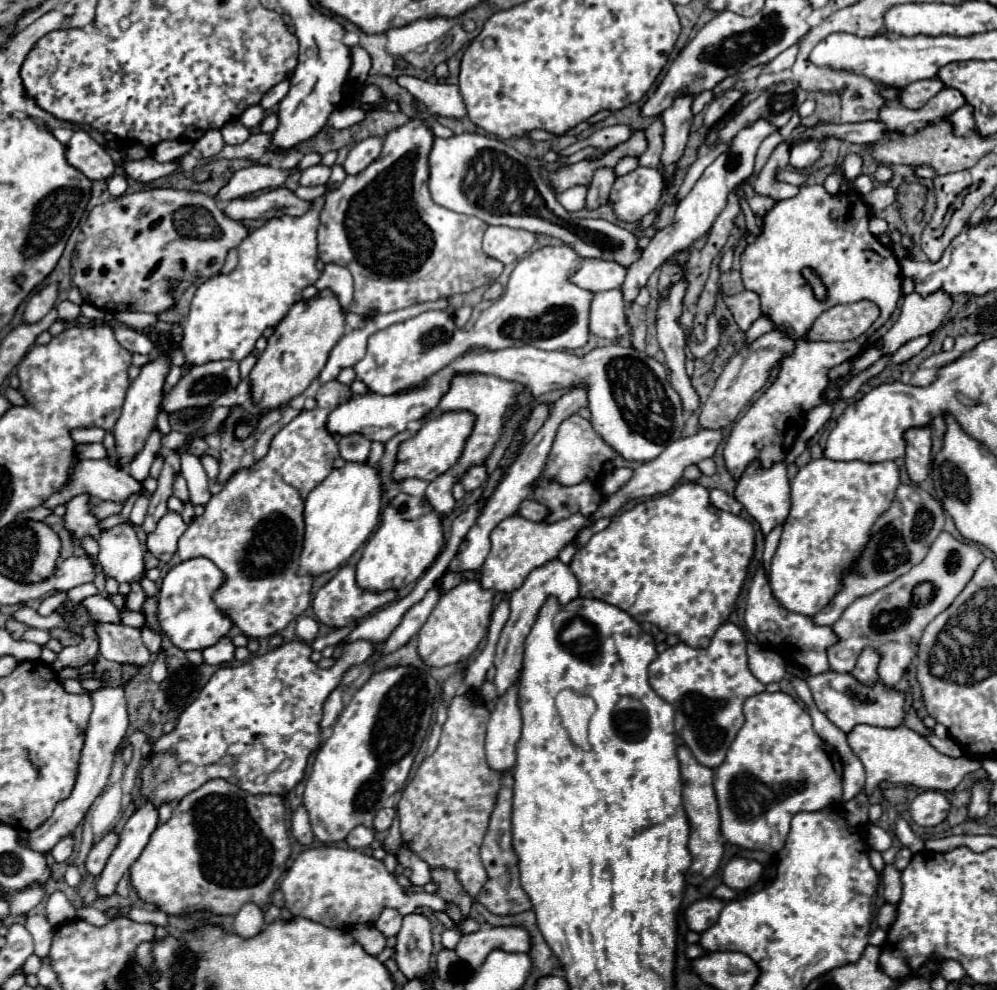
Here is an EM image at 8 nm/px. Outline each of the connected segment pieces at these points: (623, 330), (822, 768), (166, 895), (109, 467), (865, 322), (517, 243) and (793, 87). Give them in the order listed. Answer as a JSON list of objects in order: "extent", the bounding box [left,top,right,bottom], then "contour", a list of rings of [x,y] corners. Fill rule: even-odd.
[{"extent":[591,289,631,341],"contour":[[[621,289],[595,293],[591,303],[591,333],[607,341],[621,341],[631,337],[631,327],[627,323],[627,307]]]},{"extent":[713,695,843,855],"contour":[[[753,695],[743,713],[745,723],[713,777],[721,835],[726,843],[775,855],[789,835],[793,815],[841,801],[843,763],[833,747],[817,739],[809,713],[791,695]]]},{"extent":[129,779,291,915],"contour":[[[211,779],[197,791],[185,795],[169,821],[159,825],[139,859],[129,869],[131,887],[145,903],[153,903],[167,915],[189,915],[209,911],[213,915],[235,915],[245,903],[267,907],[269,897],[283,875],[291,843],[283,823],[285,805],[279,795],[251,795],[225,779]]]},{"extent":[43,459,149,507],"contour":[[[99,459],[99,461],[77,461],[75,477],[71,485],[51,499],[43,501],[43,507],[65,505],[79,493],[89,493],[107,501],[125,501],[131,495],[143,495],[149,499],[149,491],[143,489],[139,481],[135,481],[127,469],[117,465],[117,459]]]},{"extent":[807,299,879,341],"contour":[[[861,299],[857,303],[835,305],[823,311],[811,329],[807,341],[851,341],[863,335],[879,317],[879,307],[873,301]]]},{"extent":[483,227,535,265],"contour":[[[487,227],[483,235],[483,253],[491,259],[499,259],[503,265],[509,265],[521,259],[533,243],[535,235],[525,229]]]},{"extent":[719,83,807,141],"contour":[[[779,83],[763,91],[755,101],[751,101],[735,119],[731,119],[723,129],[719,129],[719,139],[731,141],[737,131],[749,127],[759,117],[765,115],[773,125],[783,127],[791,115],[799,109],[799,105],[807,99],[807,93],[799,87],[799,83]]]}]

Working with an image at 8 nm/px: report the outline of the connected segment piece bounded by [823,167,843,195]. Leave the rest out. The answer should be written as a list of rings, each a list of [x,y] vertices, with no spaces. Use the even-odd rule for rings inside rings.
[[[837,167],[837,171],[831,173],[831,175],[825,179],[823,187],[825,187],[831,195],[835,195],[835,193],[841,189],[841,181],[843,181],[843,177],[841,177],[841,167]]]

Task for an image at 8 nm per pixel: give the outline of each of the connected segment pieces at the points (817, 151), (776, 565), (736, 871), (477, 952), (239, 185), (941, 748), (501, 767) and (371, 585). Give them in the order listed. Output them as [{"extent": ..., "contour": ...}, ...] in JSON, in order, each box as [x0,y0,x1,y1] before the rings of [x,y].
[{"extent":[789,139,821,169],"contour":[[[801,139],[791,145],[789,165],[793,169],[807,169],[821,157],[821,139]]]},{"extent":[771,459,899,617],"contour":[[[815,459],[815,463],[805,465],[790,482],[791,508],[783,524],[783,541],[780,541],[771,563],[771,591],[775,599],[793,613],[813,617],[819,613],[839,591],[841,579],[851,569],[851,563],[859,559],[867,539],[871,539],[871,527],[883,511],[891,505],[895,489],[899,485],[899,467],[895,461],[883,463],[863,463],[863,461],[831,461]]]},{"extent":[723,857,763,891],"contour":[[[733,857],[723,869],[723,883],[727,887],[731,887],[733,891],[745,891],[759,881],[761,873],[763,873],[761,863],[757,863],[753,859]]]},{"extent":[455,925,531,969],"contour":[[[483,925],[479,931],[461,935],[455,953],[463,963],[467,963],[471,969],[477,969],[483,959],[495,951],[513,951],[513,953],[527,953],[531,949],[531,937],[527,929],[523,927],[489,927]]]},{"extent":[217,165,299,199],"contour":[[[253,165],[247,169],[241,169],[233,175],[233,179],[229,181],[229,185],[225,185],[217,199],[237,199],[237,197],[245,197],[249,193],[255,193],[259,189],[275,189],[281,187],[289,175],[297,173],[299,169],[275,169],[269,165]]]},{"extent":[923,735,961,757],"contour":[[[923,735],[939,753],[947,757],[961,757],[961,747],[953,739],[939,739],[935,735]]]},{"extent":[487,685,521,773],"contour":[[[517,685],[497,699],[495,711],[487,725],[487,763],[493,771],[503,773],[515,767],[515,743],[521,737],[521,715],[517,707]]]},{"extent":[355,493,445,593],"contour":[[[399,493],[397,497],[393,497],[387,503],[387,507],[381,513],[379,527],[375,529],[375,533],[365,543],[363,555],[361,555],[359,563],[355,565],[355,579],[357,579],[359,587],[363,587],[365,591],[371,591],[371,593],[383,593],[389,589],[399,591],[405,585],[415,583],[433,565],[433,561],[441,553],[443,545],[445,545],[445,537],[443,537],[441,515],[429,505],[429,501],[425,497],[413,497],[407,493]]]}]

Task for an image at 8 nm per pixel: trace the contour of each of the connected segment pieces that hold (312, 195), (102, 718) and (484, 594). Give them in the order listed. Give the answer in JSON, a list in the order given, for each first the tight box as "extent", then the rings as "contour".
[{"extent":[295,185,327,201],"contour":[[[319,185],[319,187],[299,187],[295,191],[295,195],[301,197],[301,199],[305,199],[305,201],[313,201],[313,199],[321,197],[325,191],[327,191],[327,185]]]},{"extent":[25,663,141,853],"contour":[[[123,663],[123,673],[121,673],[123,683],[119,687],[103,687],[103,689],[97,689],[97,691],[89,693],[91,699],[93,699],[93,713],[91,713],[91,719],[89,719],[89,727],[85,731],[85,747],[83,747],[83,753],[81,753],[77,783],[73,787],[71,795],[55,805],[53,815],[45,823],[41,823],[35,831],[29,833],[29,841],[25,843],[25,847],[33,849],[33,851],[39,851],[39,853],[49,853],[61,839],[69,837],[75,831],[75,827],[81,823],[87,809],[95,801],[95,797],[107,785],[107,779],[109,779],[109,773],[111,773],[111,767],[113,767],[113,759],[115,759],[115,751],[119,749],[119,745],[125,737],[127,725],[129,725],[123,689],[139,673],[139,669],[141,667],[135,665],[135,663]]]},{"extent":[417,579,493,667],"contour":[[[477,579],[463,581],[449,593],[441,595],[429,619],[417,635],[417,651],[427,667],[445,667],[469,657],[487,635],[493,611],[493,593],[483,589]]]}]

